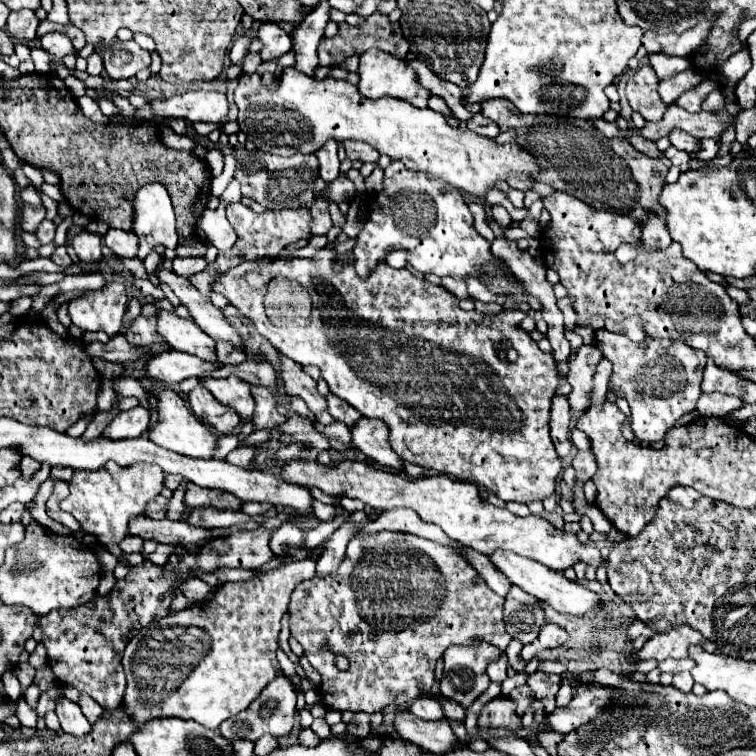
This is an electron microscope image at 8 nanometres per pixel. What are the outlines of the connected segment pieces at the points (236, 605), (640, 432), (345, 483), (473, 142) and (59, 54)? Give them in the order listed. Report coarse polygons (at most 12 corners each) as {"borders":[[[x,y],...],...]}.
{"borders":[[[312,558],[226,582],[124,652],[134,724],[216,730],[280,670]],[[598,330],[636,440],[694,410],[706,354]],[[292,460],[290,484],[412,508],[452,540],[556,572],[606,564],[542,516],[480,500],[476,484],[404,478],[366,462]],[[292,66],[242,74],[248,142],[272,154],[360,140],[484,196],[538,160],[440,112]],[[48,32],[40,38],[42,48],[62,60],[78,54],[66,34]]]}

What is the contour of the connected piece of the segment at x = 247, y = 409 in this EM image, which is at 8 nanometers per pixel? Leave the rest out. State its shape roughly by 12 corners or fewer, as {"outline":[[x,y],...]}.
{"outline":[[202,376],[200,384],[230,404],[252,418],[254,398],[250,384],[238,376]]}

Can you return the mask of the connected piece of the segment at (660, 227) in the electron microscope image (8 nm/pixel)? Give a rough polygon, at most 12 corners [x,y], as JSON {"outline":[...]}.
{"outline":[[646,214],[642,240],[646,248],[662,250],[672,242],[666,224]]}

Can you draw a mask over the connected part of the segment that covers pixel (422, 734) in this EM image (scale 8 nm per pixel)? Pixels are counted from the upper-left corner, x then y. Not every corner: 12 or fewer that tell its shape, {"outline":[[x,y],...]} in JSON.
{"outline":[[408,710],[394,718],[402,740],[432,754],[454,748],[446,718],[428,722]]}

